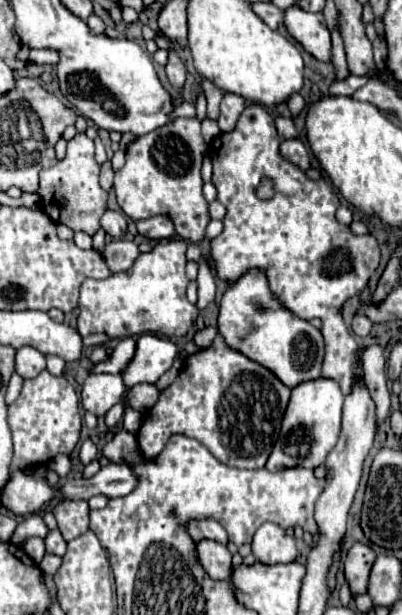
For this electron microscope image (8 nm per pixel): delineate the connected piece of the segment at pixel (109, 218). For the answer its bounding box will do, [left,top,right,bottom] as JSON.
[101,210,127,238]

